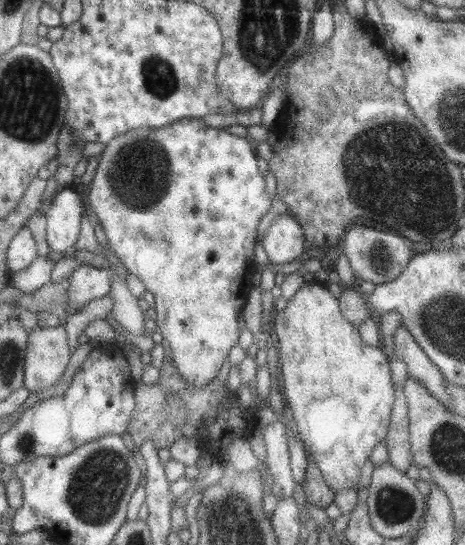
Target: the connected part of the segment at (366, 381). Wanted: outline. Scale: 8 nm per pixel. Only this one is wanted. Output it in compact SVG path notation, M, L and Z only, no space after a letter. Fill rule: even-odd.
M306 283L297 296L289 301L287 310L276 315L273 333L283 374L282 392L285 402L293 411L305 450L315 459L320 473L325 474L324 481L333 491L351 487L357 489L363 464L371 451L384 440L389 428L395 399L389 358L381 348L373 348L363 341L359 328L341 315L339 300L319 284Z

